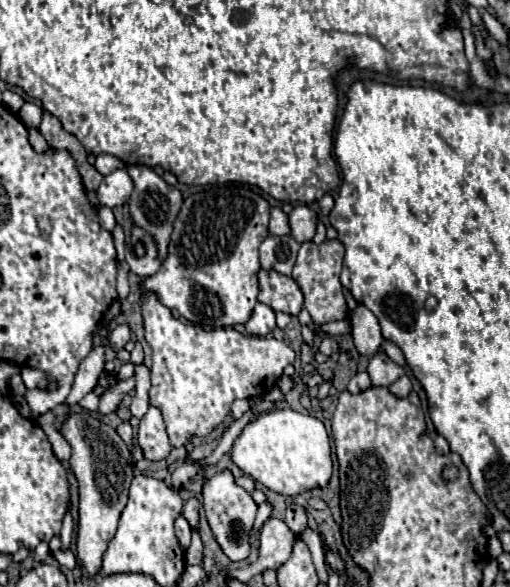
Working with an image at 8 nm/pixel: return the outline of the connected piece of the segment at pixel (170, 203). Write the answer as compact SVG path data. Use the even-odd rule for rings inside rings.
M127 166L133 182L135 182L135 190L131 194L131 200L129 200L129 208L131 208L131 218L137 226L141 226L143 230L147 230L155 242L157 242L157 248L159 248L159 256L165 258L167 256L167 244L169 244L169 236L171 236L171 226L173 226L173 220L177 218L179 214L179 208L183 204L183 196L181 192L175 188L175 186L169 186L161 176L157 176L151 168L147 166Z

